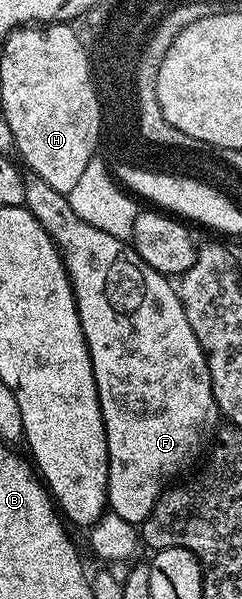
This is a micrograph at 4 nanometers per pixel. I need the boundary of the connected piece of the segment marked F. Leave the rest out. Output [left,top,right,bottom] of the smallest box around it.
[23,178,222,526]

